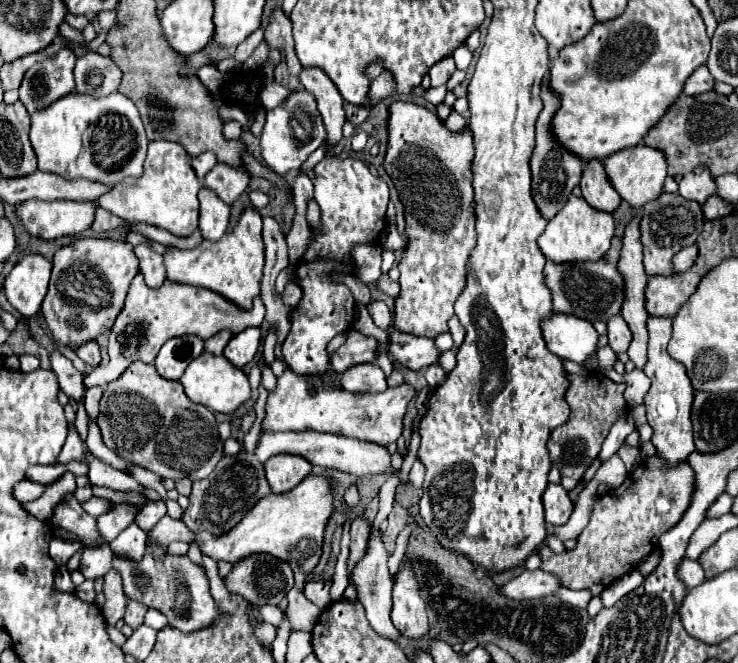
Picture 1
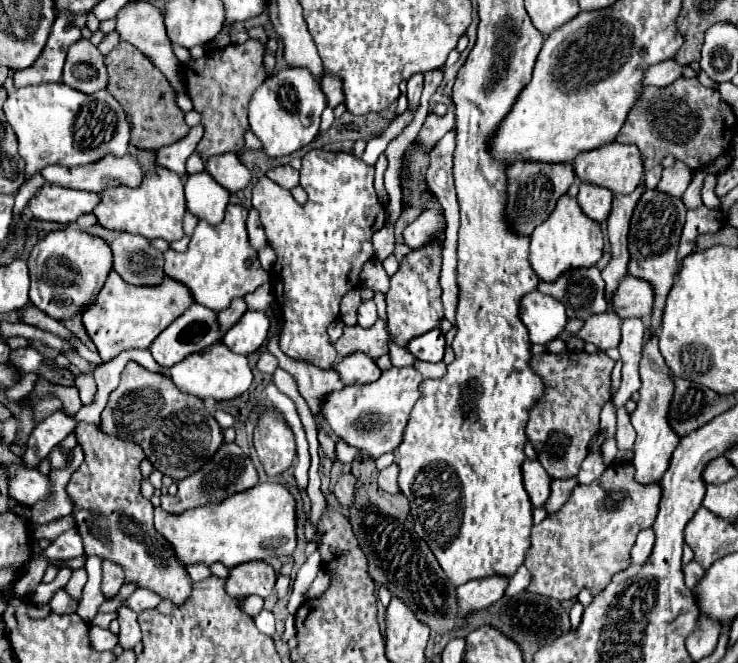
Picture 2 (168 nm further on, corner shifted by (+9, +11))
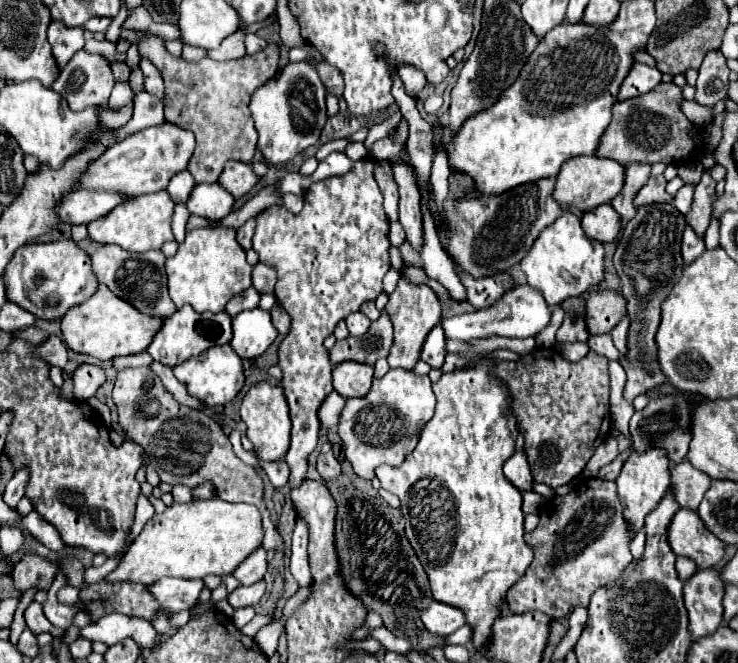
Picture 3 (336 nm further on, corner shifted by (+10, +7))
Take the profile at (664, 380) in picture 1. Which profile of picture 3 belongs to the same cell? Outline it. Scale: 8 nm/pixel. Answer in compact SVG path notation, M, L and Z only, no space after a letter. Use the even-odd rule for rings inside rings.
M648 448L644 452L634 452L626 460L620 476L616 478L618 484L618 496L622 500L626 518L630 520L630 526L634 532L638 532L644 526L644 518L650 510L656 508L656 504L662 500L670 486L670 460L668 454L662 448Z

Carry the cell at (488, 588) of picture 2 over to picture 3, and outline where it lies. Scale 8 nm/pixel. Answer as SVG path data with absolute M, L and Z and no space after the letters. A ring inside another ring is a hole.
M434 602L422 612L422 624L432 634L448 636L466 624L466 614L456 606Z

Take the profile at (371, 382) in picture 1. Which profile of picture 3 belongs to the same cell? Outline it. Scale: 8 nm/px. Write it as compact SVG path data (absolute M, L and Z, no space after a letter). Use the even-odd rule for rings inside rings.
M342 362L334 366L334 390L344 398L366 396L374 378L374 368L360 362Z

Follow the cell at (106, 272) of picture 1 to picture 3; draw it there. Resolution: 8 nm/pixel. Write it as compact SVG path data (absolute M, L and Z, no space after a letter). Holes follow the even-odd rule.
M72 238L46 244L36 242L18 248L14 260L6 266L4 280L6 288L10 288L10 302L18 302L24 310L46 320L62 318L72 306L86 302L98 290L92 260Z

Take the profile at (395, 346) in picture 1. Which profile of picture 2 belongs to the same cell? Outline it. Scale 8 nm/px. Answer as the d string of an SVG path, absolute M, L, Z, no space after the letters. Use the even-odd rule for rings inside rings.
M435 328L435 330L411 340L407 350L423 362L441 362L443 352L445 352L445 336L443 336L441 328Z

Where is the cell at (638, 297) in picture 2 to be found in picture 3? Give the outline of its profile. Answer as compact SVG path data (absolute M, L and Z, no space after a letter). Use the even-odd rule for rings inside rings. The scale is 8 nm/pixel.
M592 288L586 300L588 310L588 332L590 334L604 334L612 332L612 328L626 316L626 298L614 290L598 290Z

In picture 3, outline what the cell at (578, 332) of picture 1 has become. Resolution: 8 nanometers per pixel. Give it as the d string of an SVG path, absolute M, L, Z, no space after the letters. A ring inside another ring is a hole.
M526 284L526 286L514 286L490 308L444 318L442 328L444 328L446 338L454 338L462 342L476 340L476 338L488 338L494 334L510 336L510 338L532 338L550 324L550 318L552 318L552 308L546 304L546 300L542 300L542 294L538 290Z

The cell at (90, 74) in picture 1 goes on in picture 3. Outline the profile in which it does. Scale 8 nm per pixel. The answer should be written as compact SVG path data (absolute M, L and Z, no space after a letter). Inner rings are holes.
M78 50L66 68L60 70L52 88L68 100L70 108L82 110L86 106L106 104L114 82L110 64L102 56Z

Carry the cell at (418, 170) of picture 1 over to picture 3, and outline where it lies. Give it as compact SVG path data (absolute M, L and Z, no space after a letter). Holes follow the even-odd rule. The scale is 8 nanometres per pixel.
M402 276L398 280L396 290L390 294L390 300L388 300L384 312L390 316L390 320L394 324L394 344L392 344L390 354L388 354L388 364L390 364L390 368L412 370L414 364L420 358L420 350L422 350L422 344L424 344L428 332L436 324L440 324L440 320L442 320L442 310L440 310L438 296L430 286L412 284Z

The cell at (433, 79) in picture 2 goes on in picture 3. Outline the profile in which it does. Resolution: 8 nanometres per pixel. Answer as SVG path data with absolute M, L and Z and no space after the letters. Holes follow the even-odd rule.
M404 66L404 68L400 68L398 76L400 76L400 80L404 82L404 88L406 88L406 92L408 92L410 96L418 96L418 94L424 90L424 86L428 84L424 72L420 72L418 68Z

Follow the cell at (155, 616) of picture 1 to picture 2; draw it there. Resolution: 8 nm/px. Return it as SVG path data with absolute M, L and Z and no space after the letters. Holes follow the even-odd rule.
M137 588L127 600L121 602L121 606L131 608L133 612L143 612L143 610L153 610L157 608L157 604L161 602L161 596L155 596L155 592L145 590L145 588Z

